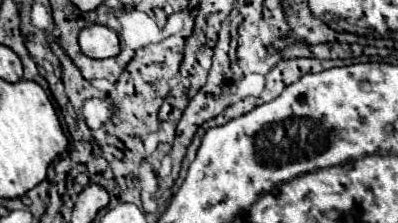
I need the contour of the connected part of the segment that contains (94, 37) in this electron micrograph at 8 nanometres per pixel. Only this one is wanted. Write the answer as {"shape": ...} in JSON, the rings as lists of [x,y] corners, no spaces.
{"shape":[[[94,24],[80,32],[80,48],[90,58],[112,58],[120,52],[118,34],[108,26]]]}

